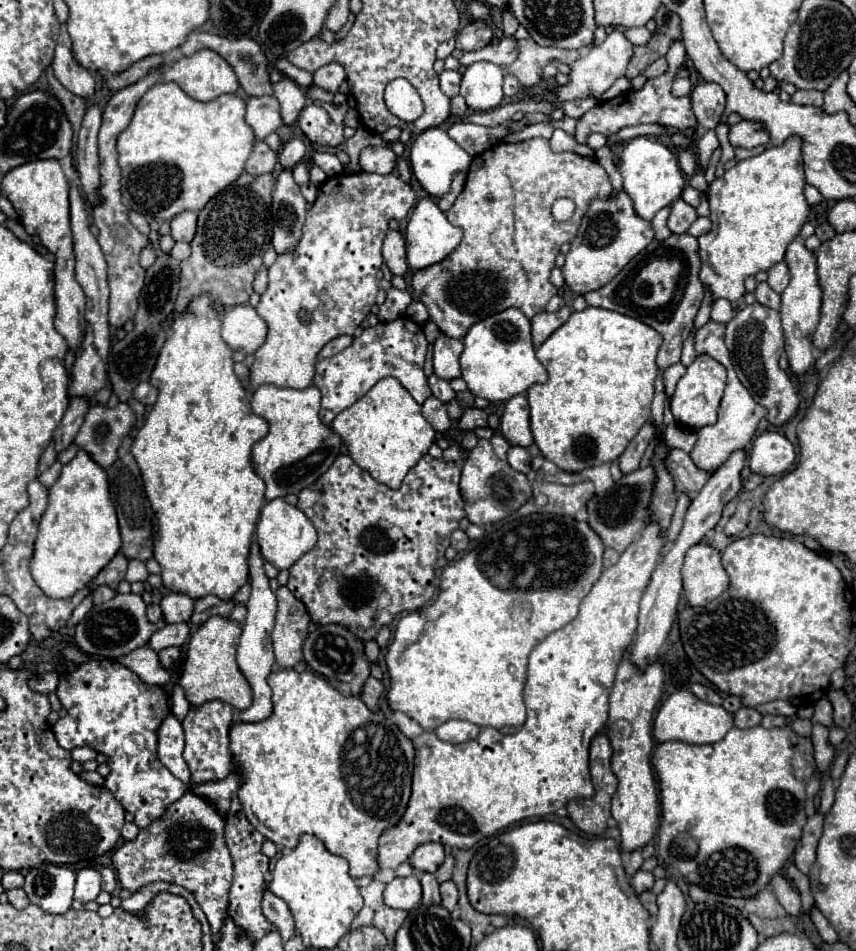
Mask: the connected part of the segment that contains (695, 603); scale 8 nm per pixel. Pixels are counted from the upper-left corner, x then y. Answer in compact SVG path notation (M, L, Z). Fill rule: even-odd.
M706 543L690 547L682 567L682 581L684 597L692 607L702 607L720 597L728 589L728 573L722 567L720 553Z

